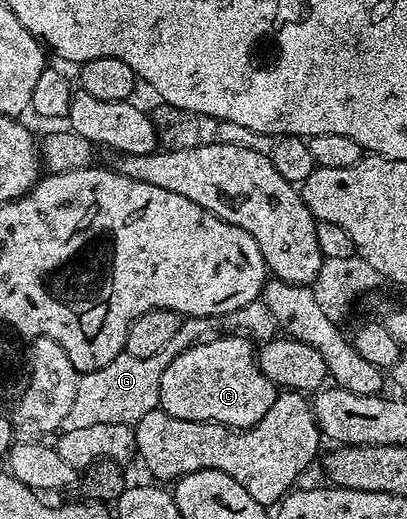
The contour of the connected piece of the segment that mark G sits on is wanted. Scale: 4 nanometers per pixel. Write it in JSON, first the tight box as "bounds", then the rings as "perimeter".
{"bounds":[61,298,279,431],"perimeter":[[[261,298],[248,302],[248,306],[240,306],[223,316],[209,318],[196,316],[183,319],[176,334],[172,334],[171,340],[161,350],[156,350],[156,354],[148,358],[123,354],[112,358],[108,366],[100,366],[100,370],[81,373],[72,410],[69,410],[68,416],[64,418],[61,431],[85,429],[102,422],[133,426],[140,418],[144,418],[144,414],[159,407],[160,378],[164,378],[164,370],[168,370],[170,363],[180,354],[184,354],[184,350],[201,344],[203,340],[211,339],[215,334],[245,336],[251,342],[265,342],[275,339],[279,332],[276,318],[272,318],[272,310],[268,310],[268,306]]]}

